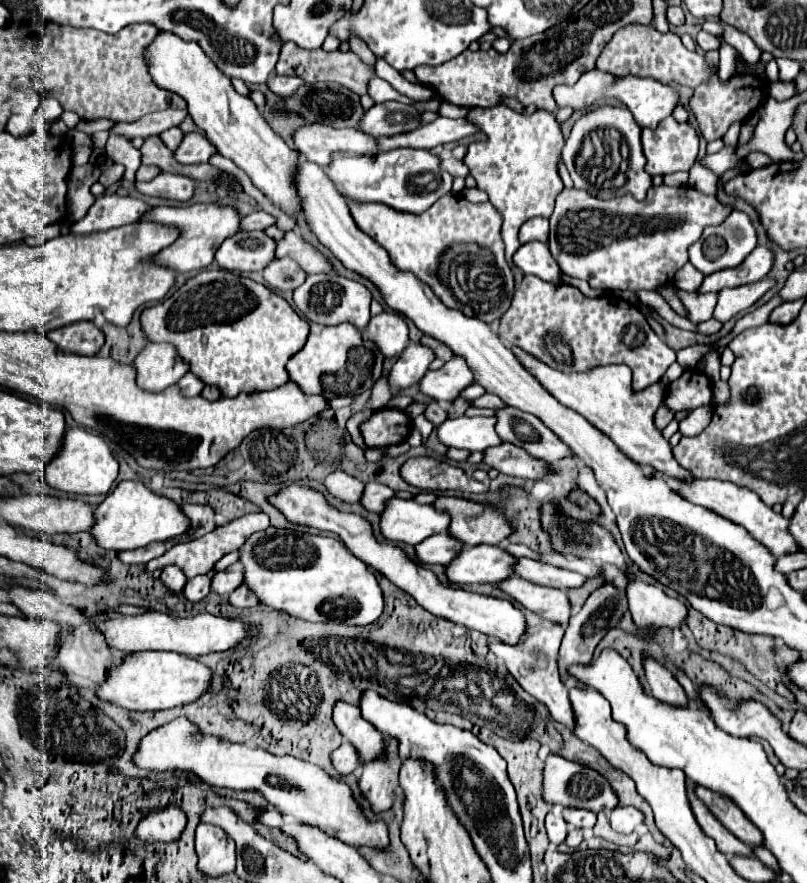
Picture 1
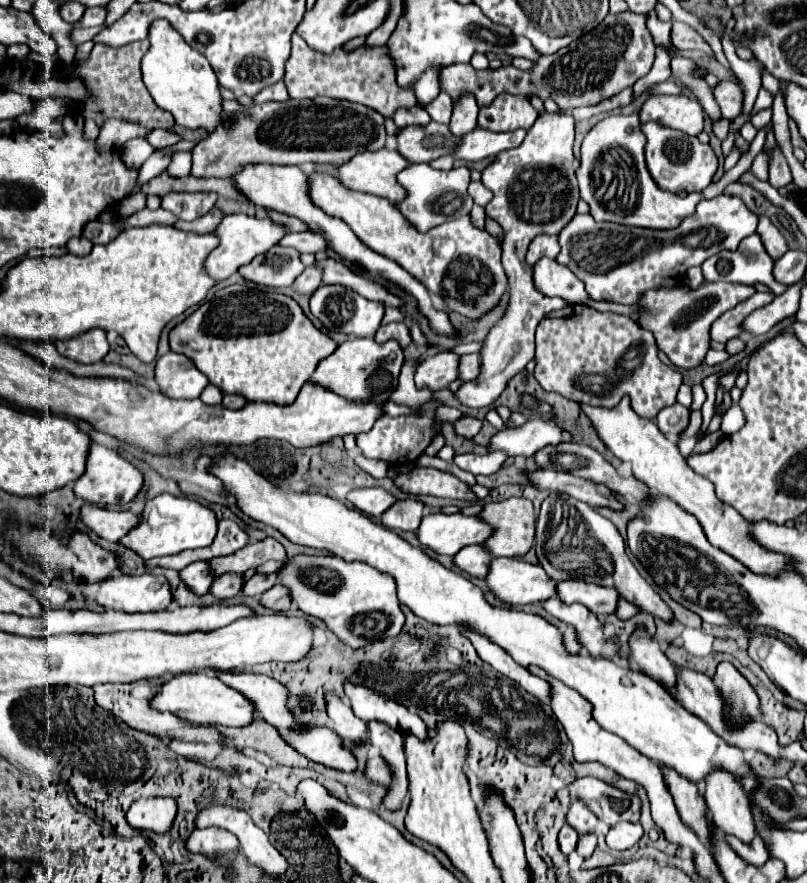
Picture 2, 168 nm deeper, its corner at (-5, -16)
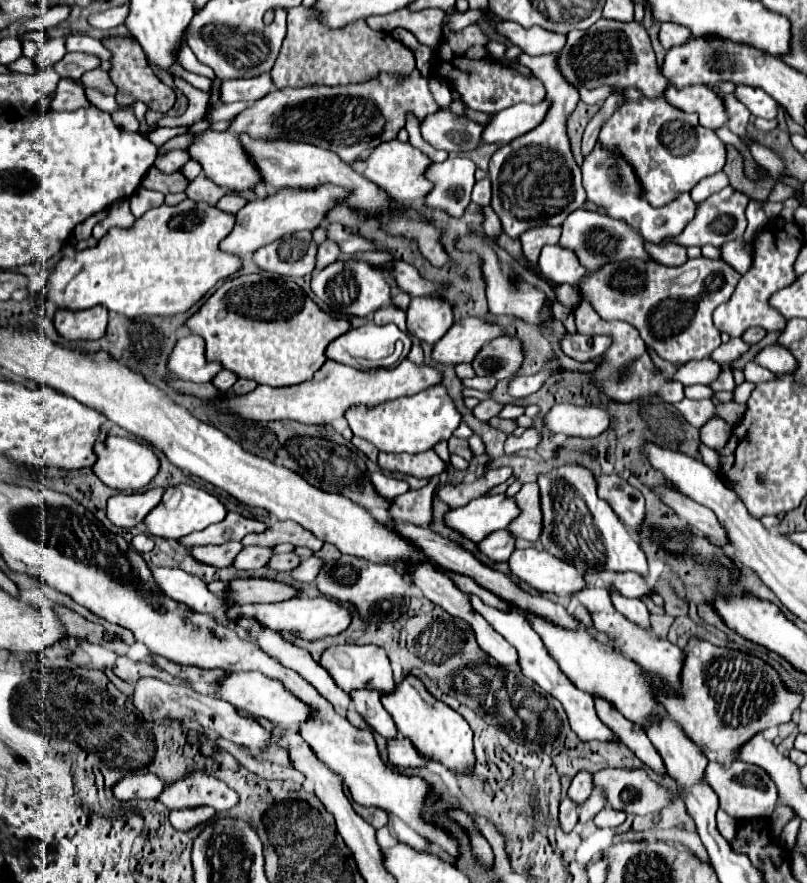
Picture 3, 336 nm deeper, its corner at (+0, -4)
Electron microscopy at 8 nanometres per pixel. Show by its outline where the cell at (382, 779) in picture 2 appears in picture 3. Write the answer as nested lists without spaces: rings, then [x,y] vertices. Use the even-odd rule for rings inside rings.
[[[397,736],[395,740],[389,742],[389,760],[399,768],[409,768],[409,766],[415,768],[415,766],[425,766],[429,762],[425,756],[419,756],[411,740],[403,736]]]

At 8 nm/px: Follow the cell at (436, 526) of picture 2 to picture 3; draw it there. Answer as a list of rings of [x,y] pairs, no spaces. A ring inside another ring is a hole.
[[[493,494],[471,500],[457,510],[449,510],[445,514],[445,520],[463,536],[479,542],[491,532],[507,528],[517,516],[519,506],[515,504],[515,498],[507,498],[505,494]]]

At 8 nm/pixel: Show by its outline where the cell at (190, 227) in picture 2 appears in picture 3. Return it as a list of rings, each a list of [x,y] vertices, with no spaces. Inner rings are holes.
[[[227,194],[217,202],[217,208],[221,208],[223,212],[239,212],[239,208],[243,208],[243,204],[247,204],[249,200],[243,198],[241,194]]]

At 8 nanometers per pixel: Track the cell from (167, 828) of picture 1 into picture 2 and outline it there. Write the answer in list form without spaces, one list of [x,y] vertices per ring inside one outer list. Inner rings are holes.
[[[140,798],[130,806],[126,818],[136,830],[166,834],[174,824],[176,812],[178,808],[174,798]]]

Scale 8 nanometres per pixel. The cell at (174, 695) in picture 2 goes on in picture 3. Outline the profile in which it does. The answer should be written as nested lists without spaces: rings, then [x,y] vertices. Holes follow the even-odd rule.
[[[231,672],[227,678],[223,678],[219,688],[219,698],[233,704],[237,710],[245,710],[251,716],[271,720],[283,728],[297,728],[301,722],[307,722],[313,718],[313,708],[309,704],[303,704],[303,700],[295,698],[295,694],[287,692],[279,680],[271,680],[259,672]]]

